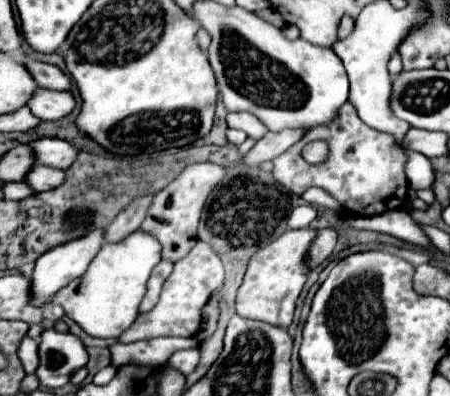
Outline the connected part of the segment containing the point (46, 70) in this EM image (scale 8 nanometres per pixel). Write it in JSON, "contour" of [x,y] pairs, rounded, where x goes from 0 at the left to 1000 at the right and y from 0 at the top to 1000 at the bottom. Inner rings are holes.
{"contour":[[[60,146],[51,157],[87,217],[113,222],[113,227],[153,227],[158,222],[153,197],[127,167],[100,162],[87,152],[60,152]]]}

